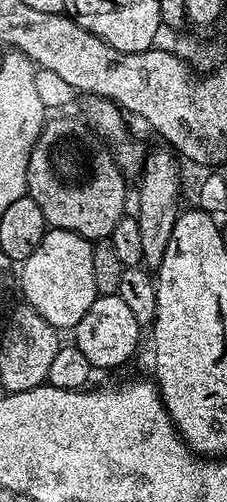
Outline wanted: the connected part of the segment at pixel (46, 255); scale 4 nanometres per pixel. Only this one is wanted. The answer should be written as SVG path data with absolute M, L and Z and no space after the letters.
M49 228L44 234L42 243L38 243L38 247L34 247L34 251L19 266L18 281L20 277L20 293L24 296L23 304L27 308L38 311L38 315L42 315L42 319L46 319L46 323L50 323L55 329L75 330L82 315L86 315L86 311L90 311L90 307L97 299L98 294L94 287L92 247L93 242L74 231Z

